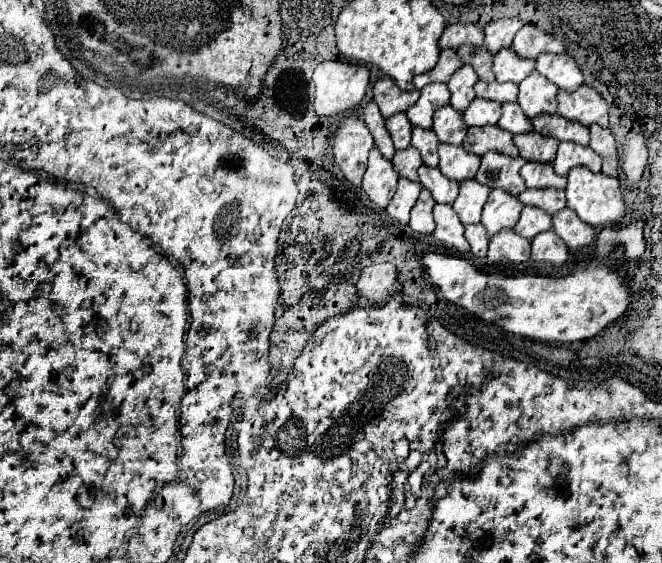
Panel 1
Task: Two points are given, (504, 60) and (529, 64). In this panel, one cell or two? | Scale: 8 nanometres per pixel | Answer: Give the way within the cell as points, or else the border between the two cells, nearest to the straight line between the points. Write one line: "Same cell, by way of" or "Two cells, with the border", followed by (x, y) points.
Same cell, by way of (516, 65)

